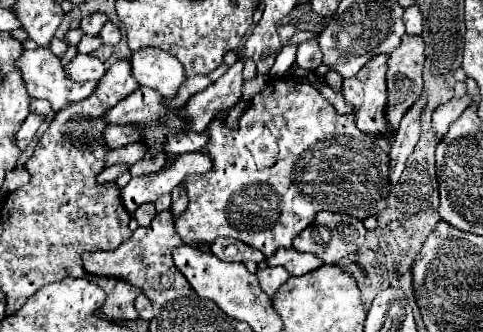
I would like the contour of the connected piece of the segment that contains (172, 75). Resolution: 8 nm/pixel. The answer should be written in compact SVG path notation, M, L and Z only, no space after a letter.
M144 47L142 51L134 51L130 65L134 79L140 85L158 91L166 99L176 97L182 83L186 81L182 63L162 49Z

